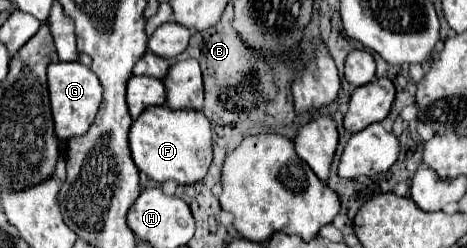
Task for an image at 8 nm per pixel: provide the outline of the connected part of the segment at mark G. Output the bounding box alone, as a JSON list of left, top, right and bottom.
[47,61,103,139]

